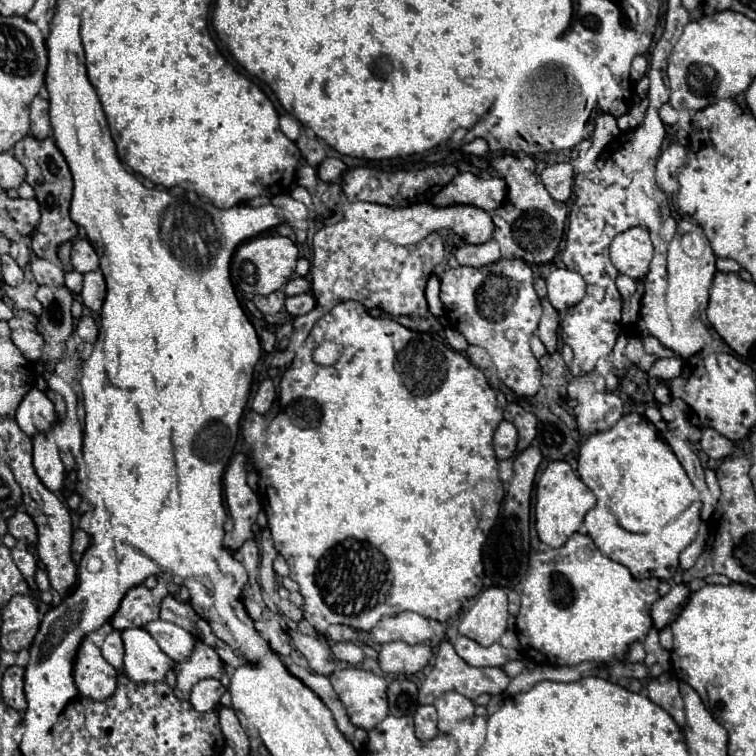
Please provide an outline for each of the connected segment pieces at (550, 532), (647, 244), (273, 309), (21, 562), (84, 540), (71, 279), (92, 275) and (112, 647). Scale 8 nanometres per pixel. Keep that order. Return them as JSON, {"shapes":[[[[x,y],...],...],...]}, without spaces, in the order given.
{"shapes":[[[[563,460],[549,462],[535,490],[535,526],[539,538],[553,548],[561,548],[571,538],[571,534],[581,530],[585,514],[595,506],[595,494],[581,482],[572,466]]],[[[643,226],[629,228],[617,234],[615,240],[611,242],[613,266],[633,280],[645,278],[651,258],[653,258],[653,244],[649,238],[649,230],[645,230]]],[[[275,290],[275,292],[269,294],[269,296],[255,294],[255,296],[253,296],[253,302],[255,302],[255,306],[257,306],[263,314],[277,314],[277,312],[283,308],[283,304],[285,304],[285,294],[283,294],[281,290]]],[[[13,548],[13,560],[17,564],[17,568],[21,570],[23,578],[33,586],[33,574],[35,574],[35,568],[37,568],[37,560],[33,554],[29,554],[27,550],[23,548]]],[[[77,530],[73,536],[73,560],[79,562],[89,548],[89,534],[85,530]]],[[[75,270],[65,274],[65,286],[73,293],[79,294],[82,290],[83,275]]],[[[101,270],[87,272],[85,274],[85,286],[83,286],[83,292],[81,292],[85,306],[97,312],[101,308],[103,294],[105,294],[105,280],[103,280]]],[[[111,630],[111,634],[105,638],[103,646],[101,646],[103,658],[113,666],[113,668],[121,668],[123,666],[123,654],[125,654],[125,646],[123,646],[123,638],[119,630]]]]}

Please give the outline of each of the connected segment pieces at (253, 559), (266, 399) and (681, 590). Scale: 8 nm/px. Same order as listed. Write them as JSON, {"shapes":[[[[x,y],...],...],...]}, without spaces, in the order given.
{"shapes":[[[[249,538],[249,540],[239,548],[239,558],[241,558],[241,562],[245,564],[245,568],[247,568],[249,572],[257,570],[257,566],[259,566],[259,546],[257,546],[257,542],[255,542],[253,538]]],[[[267,378],[259,384],[256,392],[252,399],[251,408],[255,412],[263,414],[263,412],[267,412],[272,407],[276,399],[275,386],[271,379]]],[[[677,584],[671,588],[671,592],[663,598],[659,598],[655,604],[653,604],[653,610],[651,610],[651,618],[653,618],[653,626],[657,630],[665,628],[665,626],[671,626],[671,622],[677,618],[677,614],[683,610],[685,602],[689,600],[689,590],[685,584]]]]}

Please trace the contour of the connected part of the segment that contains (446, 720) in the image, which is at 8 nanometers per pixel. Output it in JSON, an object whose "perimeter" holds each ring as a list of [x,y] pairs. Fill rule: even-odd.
{"perimeter":[[[445,692],[439,696],[433,706],[439,712],[439,732],[449,734],[457,722],[475,716],[475,702],[459,692]]]}

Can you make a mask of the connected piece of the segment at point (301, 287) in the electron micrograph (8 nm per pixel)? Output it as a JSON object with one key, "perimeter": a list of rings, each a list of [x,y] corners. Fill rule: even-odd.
{"perimeter":[[[293,276],[285,286],[283,286],[283,292],[287,296],[295,296],[295,294],[301,294],[301,292],[307,292],[309,290],[309,282],[303,278],[303,276]]]}

